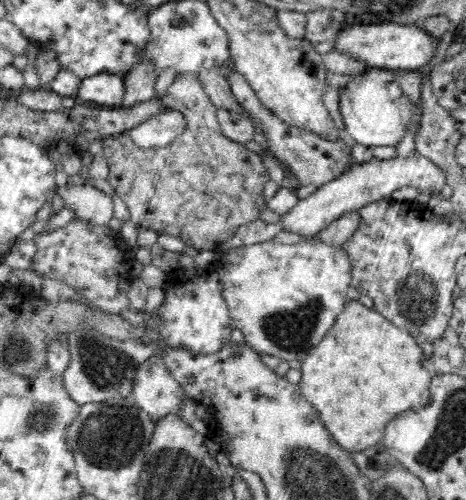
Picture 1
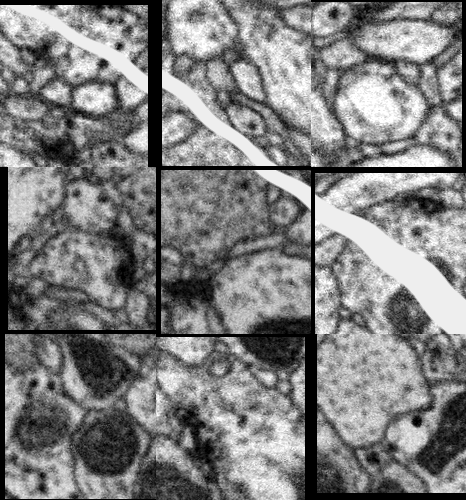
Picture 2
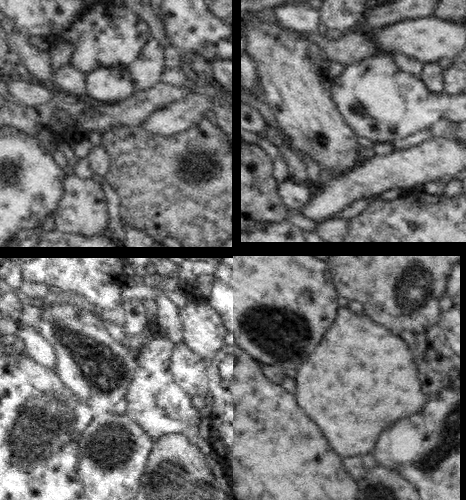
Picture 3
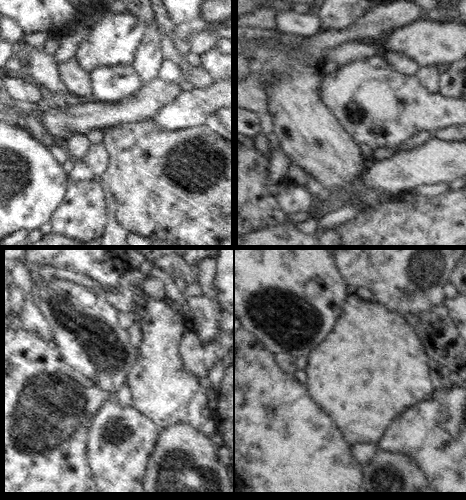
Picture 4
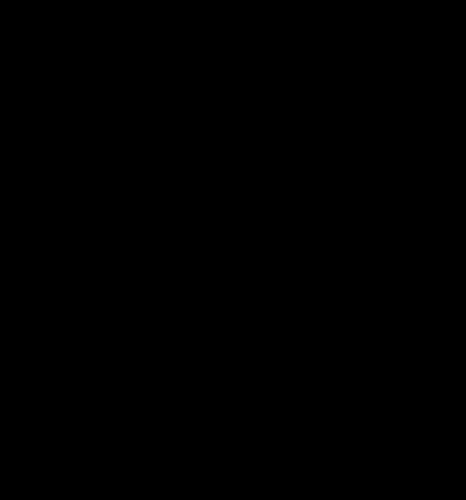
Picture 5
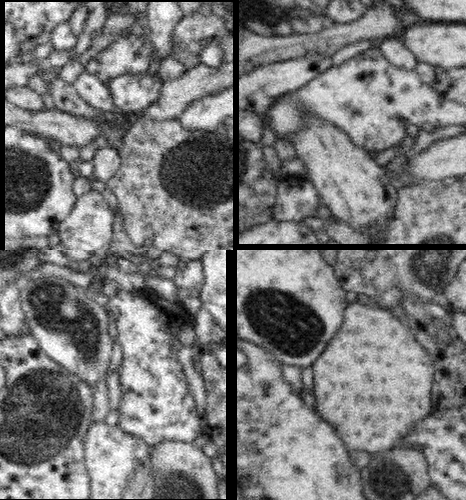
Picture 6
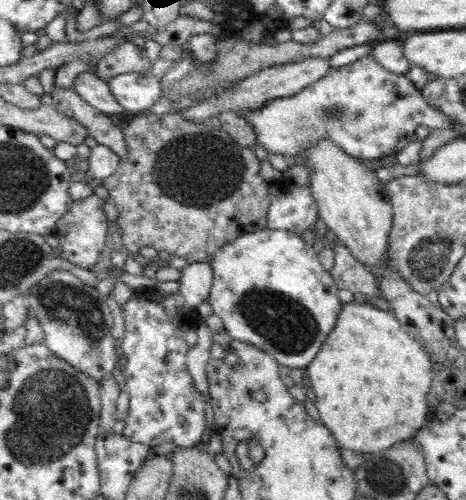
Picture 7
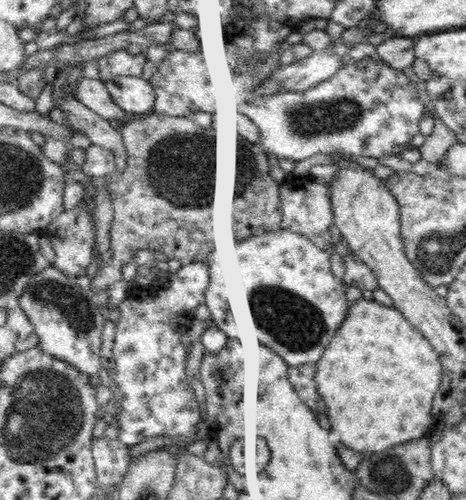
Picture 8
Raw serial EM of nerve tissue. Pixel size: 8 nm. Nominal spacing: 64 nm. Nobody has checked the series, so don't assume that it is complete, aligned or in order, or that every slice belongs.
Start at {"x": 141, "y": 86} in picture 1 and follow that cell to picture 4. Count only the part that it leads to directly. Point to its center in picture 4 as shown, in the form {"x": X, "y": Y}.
{"x": 149, "y": 58}

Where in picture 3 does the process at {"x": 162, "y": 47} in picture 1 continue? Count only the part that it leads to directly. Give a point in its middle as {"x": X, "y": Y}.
{"x": 190, "y": 24}

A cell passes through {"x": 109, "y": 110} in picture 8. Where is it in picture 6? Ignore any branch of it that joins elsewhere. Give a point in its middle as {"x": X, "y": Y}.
{"x": 89, "y": 86}

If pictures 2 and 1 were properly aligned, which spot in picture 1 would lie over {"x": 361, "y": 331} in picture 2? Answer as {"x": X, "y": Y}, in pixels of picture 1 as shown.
{"x": 367, "y": 313}

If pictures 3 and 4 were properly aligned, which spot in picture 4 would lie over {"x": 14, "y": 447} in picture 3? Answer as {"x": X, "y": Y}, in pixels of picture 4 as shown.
{"x": 19, "y": 432}

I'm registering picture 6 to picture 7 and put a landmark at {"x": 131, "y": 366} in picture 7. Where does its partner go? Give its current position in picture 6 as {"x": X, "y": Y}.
{"x": 124, "y": 364}

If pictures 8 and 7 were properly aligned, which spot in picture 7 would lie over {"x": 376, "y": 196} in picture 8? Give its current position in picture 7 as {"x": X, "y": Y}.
{"x": 368, "y": 197}

